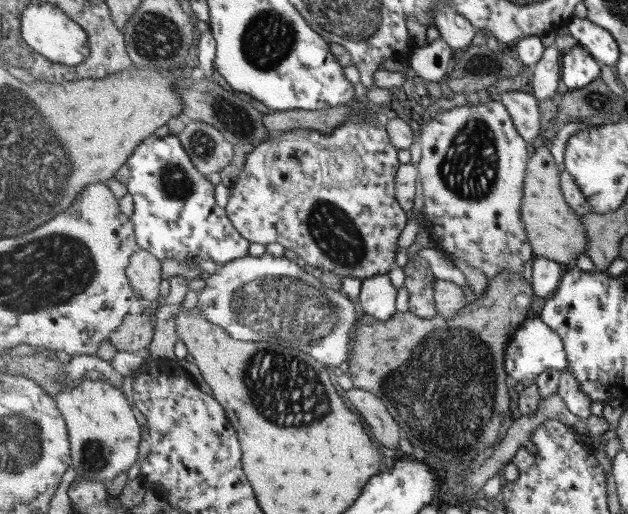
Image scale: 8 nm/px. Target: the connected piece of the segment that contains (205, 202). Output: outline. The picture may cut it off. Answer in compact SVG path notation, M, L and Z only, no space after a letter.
M153 134L145 138L115 178L127 185L128 193L133 197L134 212L131 218L136 225L140 249L150 251L157 259L190 262L209 259L221 267L233 260L249 256L252 243L241 235L228 216L228 211L217 203L216 186L205 177L205 174L197 170L177 135L158 137Z

